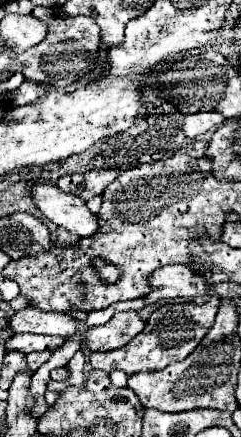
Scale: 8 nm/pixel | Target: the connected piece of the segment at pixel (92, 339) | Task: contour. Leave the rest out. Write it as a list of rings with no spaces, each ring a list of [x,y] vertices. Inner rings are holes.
[[[136,311],[116,313],[106,325],[90,327],[86,331],[86,341],[90,351],[114,351],[126,345],[144,329],[144,321]]]

